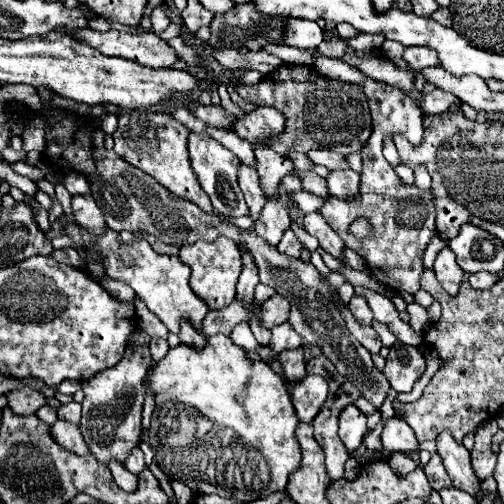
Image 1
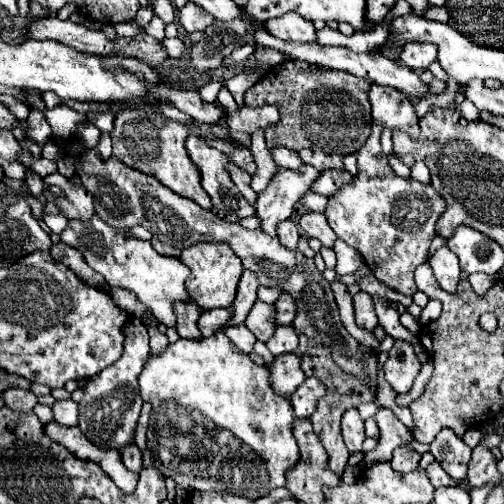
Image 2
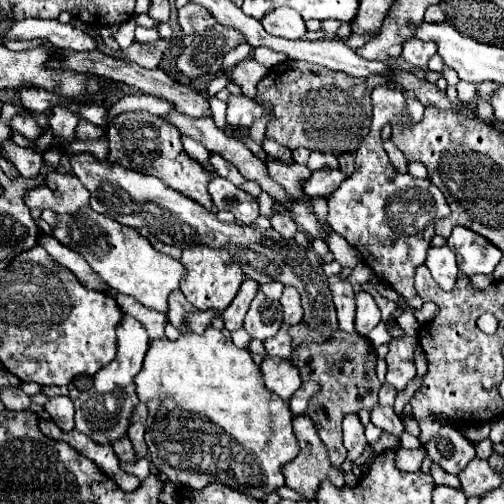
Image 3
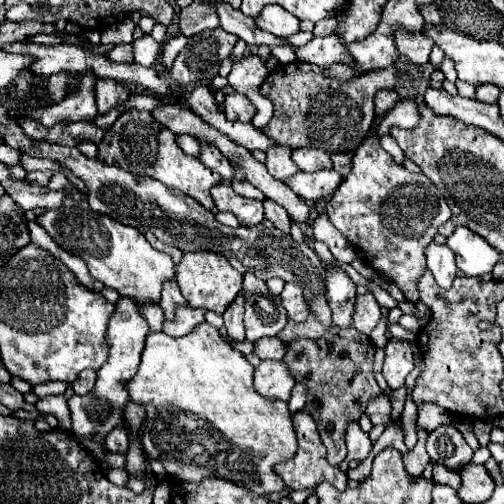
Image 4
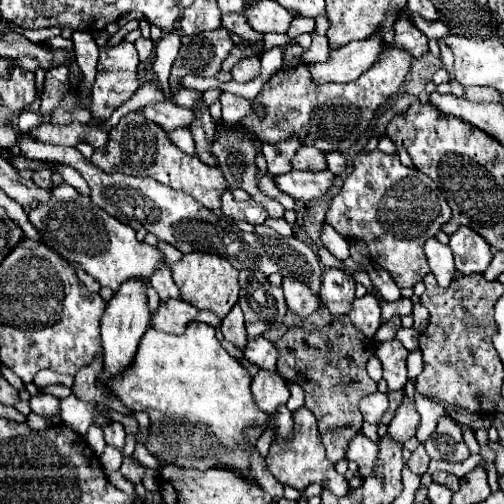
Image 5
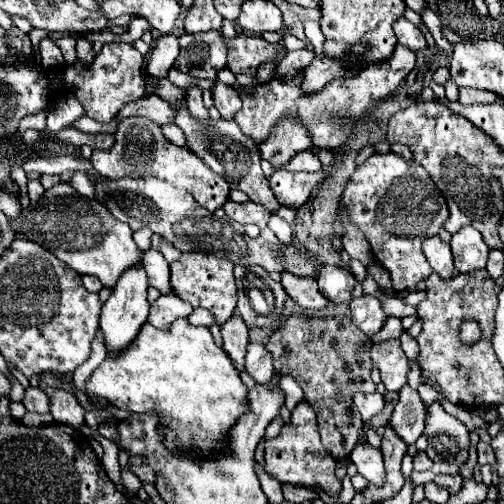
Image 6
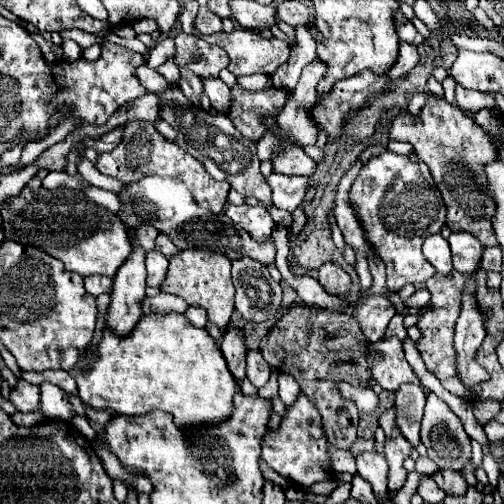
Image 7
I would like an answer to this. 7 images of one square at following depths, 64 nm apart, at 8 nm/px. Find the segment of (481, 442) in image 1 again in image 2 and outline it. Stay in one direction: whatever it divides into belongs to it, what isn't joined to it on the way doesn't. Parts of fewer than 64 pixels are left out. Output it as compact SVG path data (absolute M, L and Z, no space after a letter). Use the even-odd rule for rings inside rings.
M476 446L472 452L472 460L468 464L468 486L480 488L488 482L500 484L500 472L496 470L496 460L492 452Z

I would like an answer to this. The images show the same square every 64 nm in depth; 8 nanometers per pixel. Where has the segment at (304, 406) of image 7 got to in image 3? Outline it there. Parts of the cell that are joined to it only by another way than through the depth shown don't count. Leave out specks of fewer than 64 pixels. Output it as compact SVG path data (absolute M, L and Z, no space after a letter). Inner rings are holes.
M294 416L292 424L294 424L294 434L296 434L296 438L300 442L300 454L292 462L282 466L282 474L286 478L286 486L296 490L298 494L302 494L306 500L312 500L316 496L316 490L318 490L322 480L330 480L337 488L345 486L345 474L340 468L334 468L330 464L328 452L326 452L322 440L318 438L318 432L316 432L312 420L308 420L308 416Z

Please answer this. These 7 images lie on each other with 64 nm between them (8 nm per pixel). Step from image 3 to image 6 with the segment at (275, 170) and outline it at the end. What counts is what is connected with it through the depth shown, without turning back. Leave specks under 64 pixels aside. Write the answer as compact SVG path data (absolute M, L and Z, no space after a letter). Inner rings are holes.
M294 114L284 116L278 128L274 128L270 136L258 146L260 156L268 160L274 170L280 170L296 152L308 148L312 148L312 138L308 136L308 130L300 126Z

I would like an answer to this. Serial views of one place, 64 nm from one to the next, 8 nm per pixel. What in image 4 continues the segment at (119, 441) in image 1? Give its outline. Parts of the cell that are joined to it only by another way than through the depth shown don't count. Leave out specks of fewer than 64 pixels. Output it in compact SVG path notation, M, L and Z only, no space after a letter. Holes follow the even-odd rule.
M120 296L116 300L116 310L108 320L106 328L106 340L108 340L108 360L102 364L98 370L98 380L94 392L86 396L72 396L68 398L68 408L70 408L70 420L72 420L72 432L80 438L88 438L90 434L98 432L106 436L114 426L122 424L122 406L128 402L128 392L124 388L124 382L132 378L140 366L140 354L144 350L144 340L146 334L150 332L148 322L144 316L140 316L140 304L132 300L130 296Z

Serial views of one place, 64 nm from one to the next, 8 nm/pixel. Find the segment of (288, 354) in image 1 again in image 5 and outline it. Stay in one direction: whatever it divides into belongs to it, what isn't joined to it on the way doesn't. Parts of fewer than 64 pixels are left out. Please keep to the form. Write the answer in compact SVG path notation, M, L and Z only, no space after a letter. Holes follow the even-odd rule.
M258 372L252 380L252 396L264 414L274 416L278 406L288 400L286 380L278 372Z

